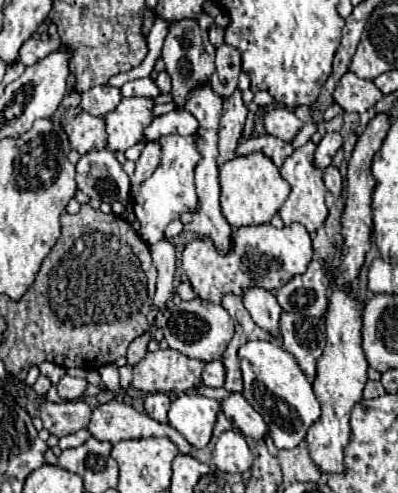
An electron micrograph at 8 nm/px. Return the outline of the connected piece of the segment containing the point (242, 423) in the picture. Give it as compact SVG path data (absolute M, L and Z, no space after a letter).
M234 393L232 397L222 401L224 415L248 437L264 441L270 435L268 423L262 419L260 413L254 411L254 407L244 399L242 393Z

